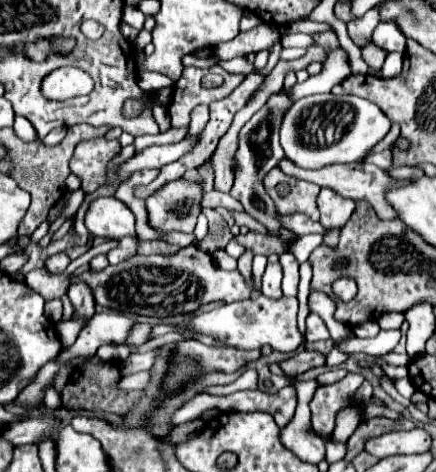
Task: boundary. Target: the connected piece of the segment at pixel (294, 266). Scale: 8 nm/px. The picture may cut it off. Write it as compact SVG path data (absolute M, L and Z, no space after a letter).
M285 250L279 254L279 262L283 266L283 296L297 296L299 286L299 262L297 258Z

